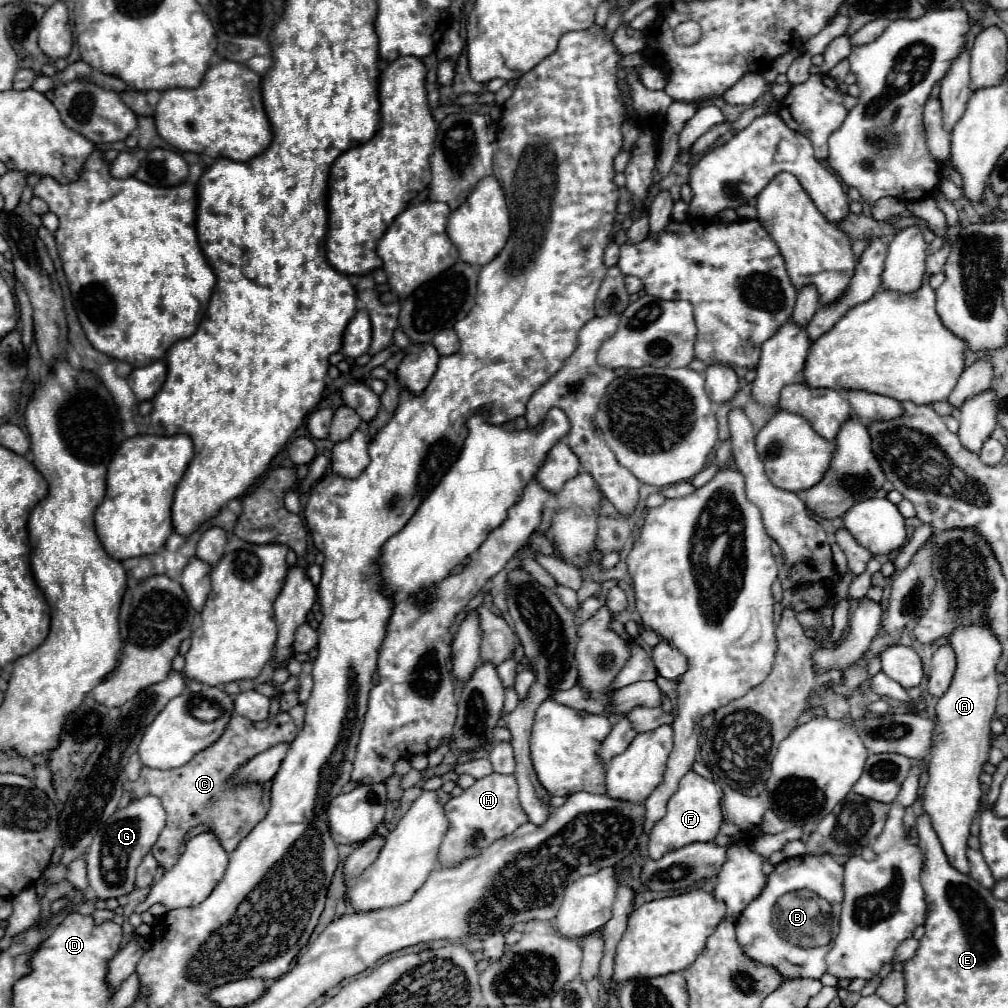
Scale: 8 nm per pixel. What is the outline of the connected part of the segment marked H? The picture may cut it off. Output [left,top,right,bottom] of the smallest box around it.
[439,773,527,867]

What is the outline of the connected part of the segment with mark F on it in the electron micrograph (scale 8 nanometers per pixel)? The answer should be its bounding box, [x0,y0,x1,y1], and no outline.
[647,771,723,859]

